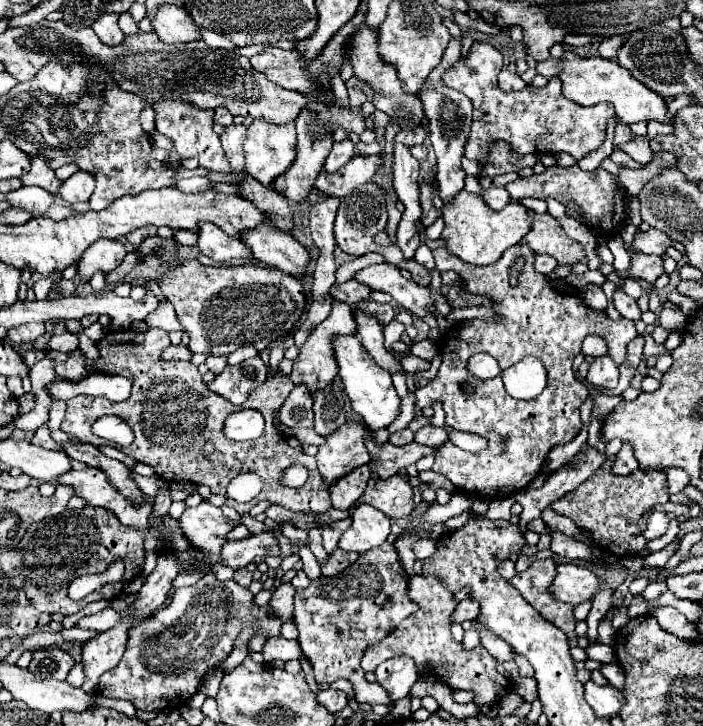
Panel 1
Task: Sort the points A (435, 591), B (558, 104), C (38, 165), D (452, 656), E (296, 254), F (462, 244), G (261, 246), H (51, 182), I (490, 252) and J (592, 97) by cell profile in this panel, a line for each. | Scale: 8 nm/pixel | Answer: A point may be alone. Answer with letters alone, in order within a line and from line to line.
A D
B
C H
E G
F I
J

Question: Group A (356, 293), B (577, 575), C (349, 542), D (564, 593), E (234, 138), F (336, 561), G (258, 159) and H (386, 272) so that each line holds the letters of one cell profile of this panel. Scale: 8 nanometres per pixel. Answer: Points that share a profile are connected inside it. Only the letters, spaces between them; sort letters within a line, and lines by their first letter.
A
B D
C
E
F
G
H

